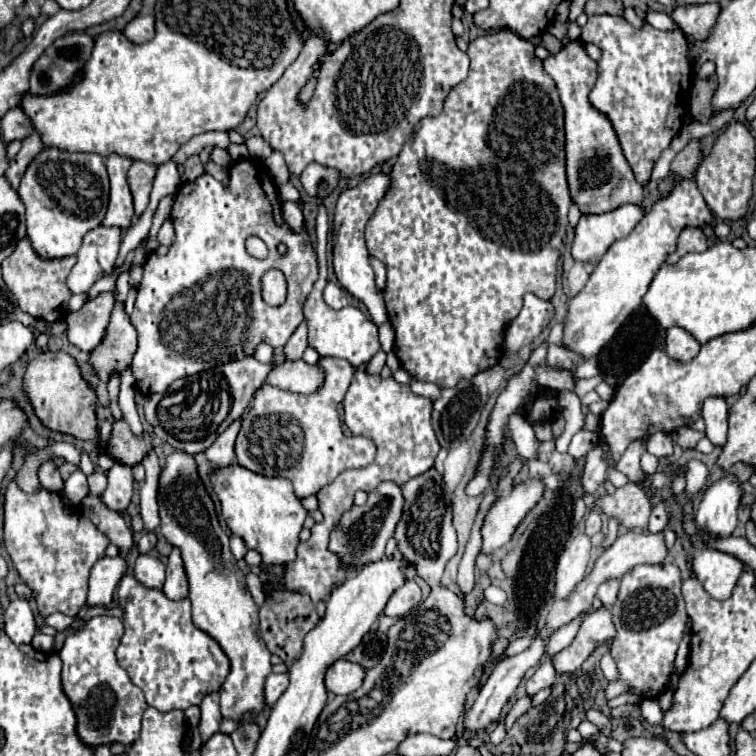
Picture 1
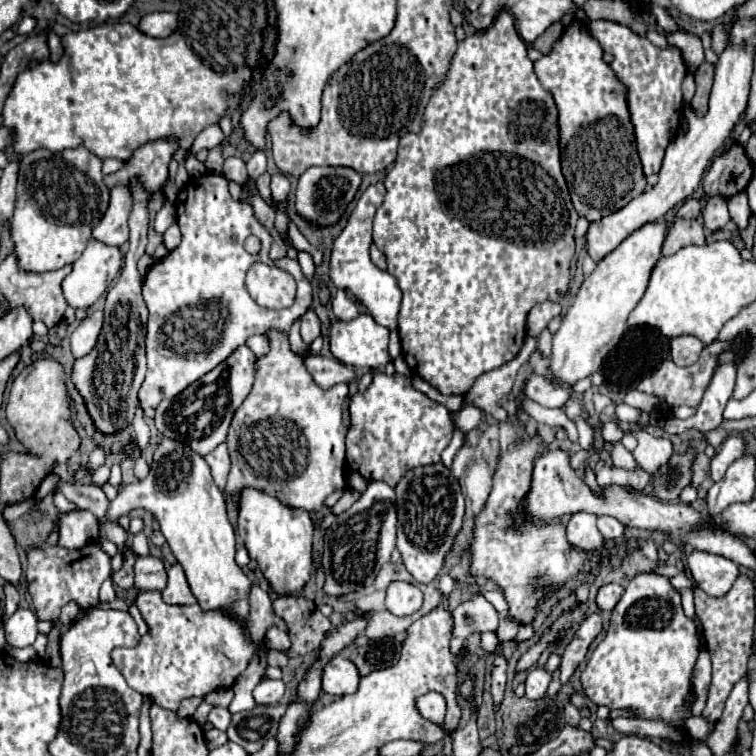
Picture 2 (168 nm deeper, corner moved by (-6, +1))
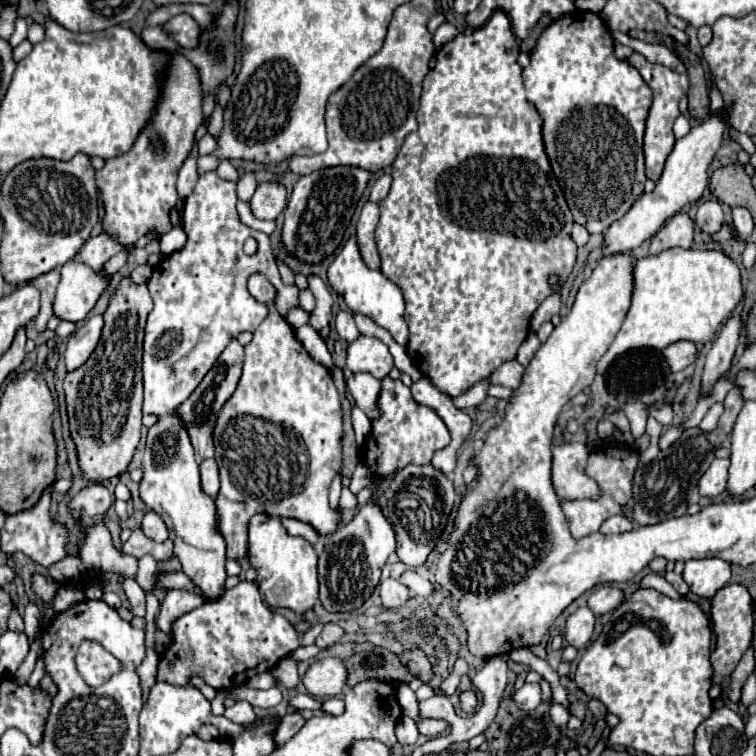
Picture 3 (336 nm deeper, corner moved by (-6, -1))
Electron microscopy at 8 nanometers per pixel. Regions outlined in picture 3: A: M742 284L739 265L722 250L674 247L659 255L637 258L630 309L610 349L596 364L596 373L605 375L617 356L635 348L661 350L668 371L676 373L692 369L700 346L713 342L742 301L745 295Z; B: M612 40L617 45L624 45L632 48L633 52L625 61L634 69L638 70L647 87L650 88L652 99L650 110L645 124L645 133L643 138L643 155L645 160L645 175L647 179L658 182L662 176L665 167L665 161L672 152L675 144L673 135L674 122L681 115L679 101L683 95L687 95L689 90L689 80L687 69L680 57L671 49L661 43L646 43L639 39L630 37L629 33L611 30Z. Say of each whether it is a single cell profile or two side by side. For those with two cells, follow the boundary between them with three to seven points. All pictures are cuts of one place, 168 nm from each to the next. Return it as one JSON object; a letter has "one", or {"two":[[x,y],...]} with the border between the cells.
{"A":{"two":[[700,345],[691,340],[682,339],[671,342],[661,350]]},"B":{"two":[[633,52],[640,52],[652,62],[659,62],[673,70],[686,74]]}}

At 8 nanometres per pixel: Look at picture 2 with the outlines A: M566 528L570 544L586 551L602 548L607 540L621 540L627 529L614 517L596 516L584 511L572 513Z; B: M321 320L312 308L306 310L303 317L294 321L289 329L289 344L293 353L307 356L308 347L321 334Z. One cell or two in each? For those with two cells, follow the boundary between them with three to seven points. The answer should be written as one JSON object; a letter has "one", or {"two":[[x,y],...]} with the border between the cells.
{"A":{"two":[[597,516],[596,526],[606,540]]},"B":{"two":[[301,318],[300,336],[308,345]]}}

